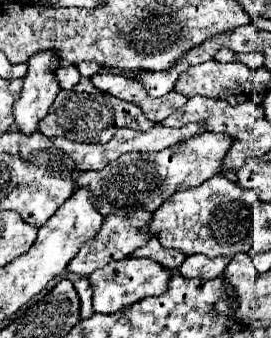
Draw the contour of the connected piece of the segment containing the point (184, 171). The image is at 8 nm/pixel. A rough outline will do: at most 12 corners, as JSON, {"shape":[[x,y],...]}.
{"shape":[[203,132],[75,172],[103,216],[155,212],[219,174],[233,140]]}

